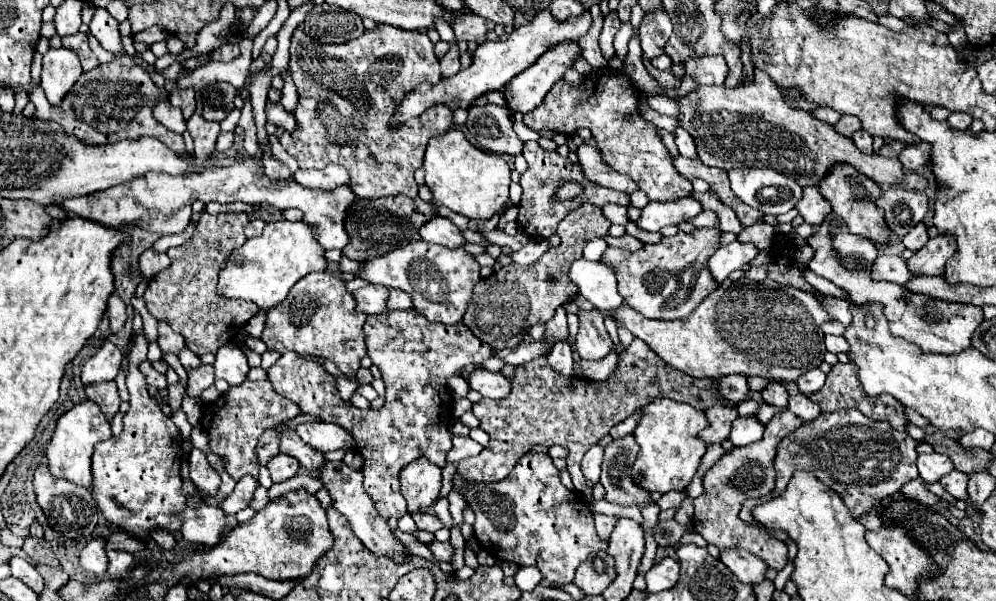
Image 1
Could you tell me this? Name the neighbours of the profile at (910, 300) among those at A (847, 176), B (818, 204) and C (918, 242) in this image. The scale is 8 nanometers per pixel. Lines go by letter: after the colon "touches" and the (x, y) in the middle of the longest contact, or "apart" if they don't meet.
A: touches (852, 232)
B: touches (825, 219)
C: apart

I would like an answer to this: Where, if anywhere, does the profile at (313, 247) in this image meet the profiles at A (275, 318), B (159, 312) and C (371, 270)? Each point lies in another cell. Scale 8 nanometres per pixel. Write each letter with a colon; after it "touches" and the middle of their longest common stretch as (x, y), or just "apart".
A: touches (293, 286)
B: touches (218, 281)
C: apart

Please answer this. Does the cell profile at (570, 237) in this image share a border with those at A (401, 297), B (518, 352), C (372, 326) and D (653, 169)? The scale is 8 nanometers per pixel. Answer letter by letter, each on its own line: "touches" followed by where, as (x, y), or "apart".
A: apart
B: touches (509, 348)
C: touches (477, 336)
D: apart

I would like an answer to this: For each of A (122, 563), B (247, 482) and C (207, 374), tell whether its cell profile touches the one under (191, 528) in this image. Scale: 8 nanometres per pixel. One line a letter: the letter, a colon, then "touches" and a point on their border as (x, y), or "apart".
A: apart
B: touches (223, 510)
C: apart

